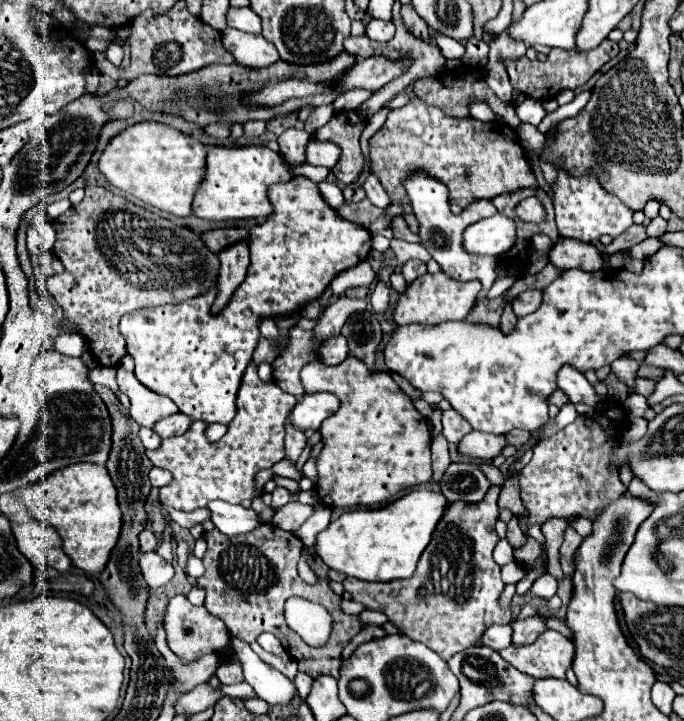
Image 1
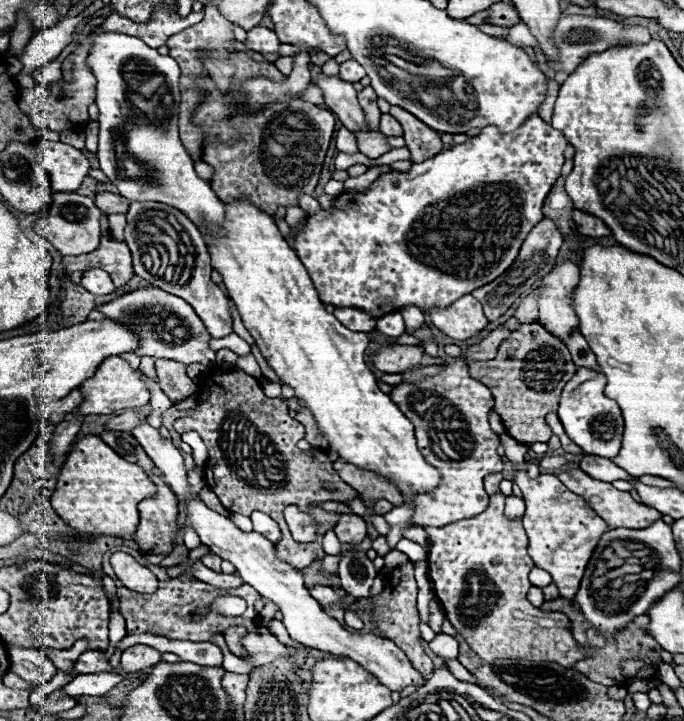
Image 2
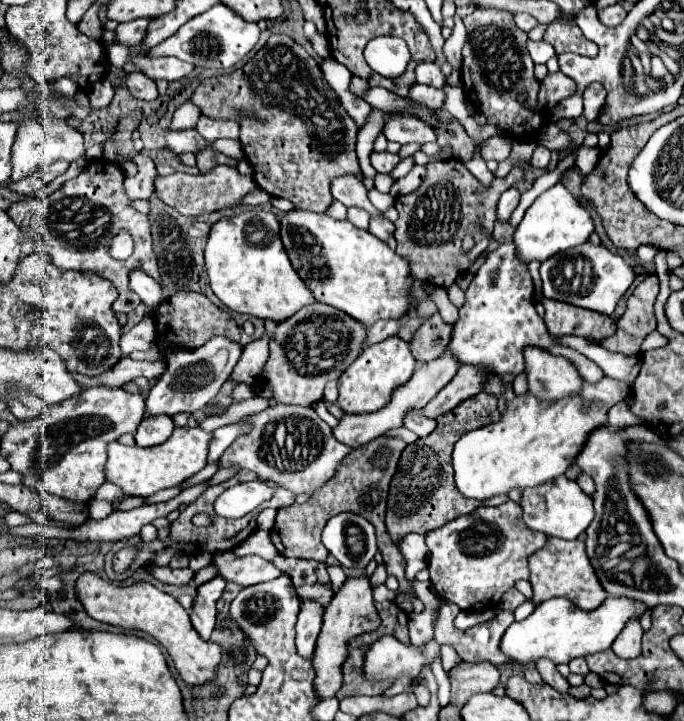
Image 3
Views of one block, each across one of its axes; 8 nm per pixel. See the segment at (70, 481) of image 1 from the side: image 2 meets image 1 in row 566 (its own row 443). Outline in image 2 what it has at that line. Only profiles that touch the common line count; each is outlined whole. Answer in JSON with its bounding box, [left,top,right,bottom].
[52,434,156,542]

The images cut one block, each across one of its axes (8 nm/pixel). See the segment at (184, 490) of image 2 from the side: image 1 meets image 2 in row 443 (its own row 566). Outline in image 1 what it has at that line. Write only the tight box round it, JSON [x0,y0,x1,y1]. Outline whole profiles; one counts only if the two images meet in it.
[138,552,174,592]

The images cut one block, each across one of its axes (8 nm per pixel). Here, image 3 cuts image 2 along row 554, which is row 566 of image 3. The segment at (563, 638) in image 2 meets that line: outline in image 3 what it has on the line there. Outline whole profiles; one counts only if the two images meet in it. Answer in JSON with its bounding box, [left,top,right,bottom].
[426,500,546,610]

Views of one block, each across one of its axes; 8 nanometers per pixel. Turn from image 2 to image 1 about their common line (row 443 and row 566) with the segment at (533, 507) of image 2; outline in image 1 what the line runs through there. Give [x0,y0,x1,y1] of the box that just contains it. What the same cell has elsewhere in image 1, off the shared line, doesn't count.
[502,562,526,584]

